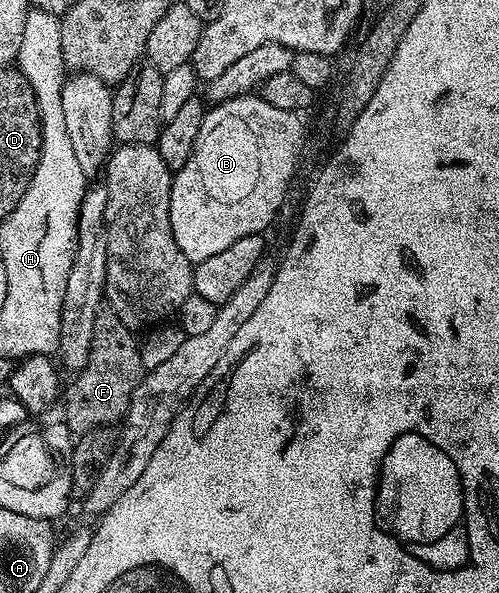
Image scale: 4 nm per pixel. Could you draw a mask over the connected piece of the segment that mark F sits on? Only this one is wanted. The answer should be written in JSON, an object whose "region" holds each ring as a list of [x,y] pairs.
{"region":[[[111,309],[100,310],[94,321],[94,339],[90,341],[90,357],[83,369],[73,378],[76,380],[69,387],[67,384],[62,395],[65,419],[63,422],[66,424],[67,430],[73,433],[83,433],[93,431],[96,427],[116,425],[128,414],[128,406],[132,400],[134,389],[138,389],[140,380],[146,374],[146,369],[142,365],[142,357],[140,356],[140,343],[132,335],[135,335],[133,328],[125,325]]]}

